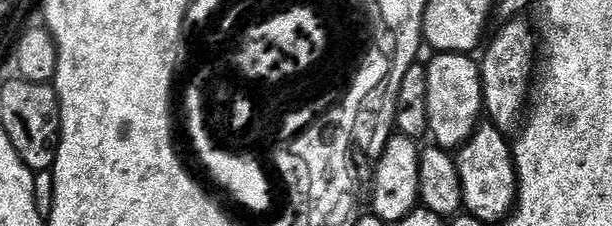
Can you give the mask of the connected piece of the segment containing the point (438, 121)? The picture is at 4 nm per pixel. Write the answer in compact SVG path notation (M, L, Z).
M442 52L434 55L432 62L426 63L427 79L429 80L429 124L427 129L434 145L448 152L458 151L460 147L466 145L475 131L481 125L484 117L483 109L483 72L478 61L474 62L471 54L445 54Z

